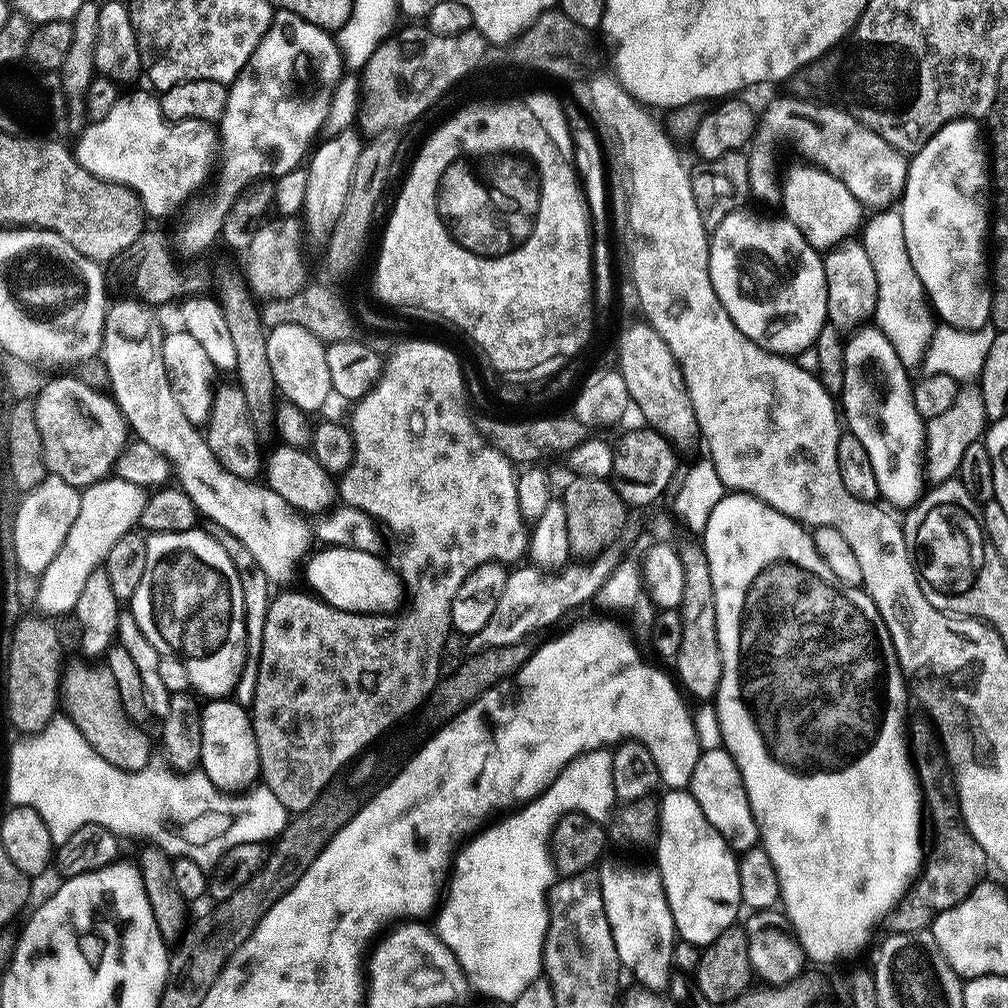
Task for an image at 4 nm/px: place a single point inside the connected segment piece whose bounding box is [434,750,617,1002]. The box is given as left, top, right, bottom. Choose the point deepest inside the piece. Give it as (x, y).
(495, 916)

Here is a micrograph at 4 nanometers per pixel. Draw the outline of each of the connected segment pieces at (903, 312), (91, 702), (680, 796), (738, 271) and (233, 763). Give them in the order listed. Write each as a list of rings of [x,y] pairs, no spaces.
[[[884,210],[877,211],[877,216],[869,224],[867,221],[862,228],[862,243],[866,254],[870,254],[870,266],[874,266],[876,279],[874,320],[880,332],[886,334],[886,338],[894,346],[905,368],[912,370],[921,363],[938,324],[922,282],[914,266],[910,266],[910,254],[906,250],[906,234],[902,230],[900,213],[896,210],[890,213],[882,211]]]
[[[76,664],[71,668],[72,665],[62,676],[62,704],[65,709],[68,707],[67,715],[90,742],[96,755],[106,758],[106,762],[123,772],[145,771],[153,763],[152,744],[144,730],[132,724],[125,715],[111,672],[104,668],[87,668],[84,664]]]
[[[668,790],[665,793],[665,796],[661,800],[658,800],[658,836],[660,832],[660,841],[656,844],[656,861],[654,861],[654,864],[664,883],[664,893],[668,899],[670,914],[676,923],[679,939],[697,946],[707,946],[714,942],[714,938],[718,938],[718,934],[722,934],[727,928],[731,928],[737,923],[736,915],[739,914],[740,908],[742,909],[740,898],[740,866],[737,857],[734,855],[732,849],[728,847],[726,841],[720,837],[718,830],[714,830],[714,826],[710,826],[710,822],[706,822],[706,818],[702,814],[702,806],[698,806],[698,802],[692,797],[691,791]]]
[[[749,210],[730,214],[722,226],[711,229],[708,246],[710,282],[726,306],[726,314],[758,346],[767,352],[795,354],[811,348],[828,318],[826,310],[826,278],[821,253],[811,248],[806,238],[786,218],[771,220],[768,216],[755,216]]]
[[[212,698],[201,707],[200,725],[202,726],[202,754],[199,767],[204,775],[210,778],[210,782],[214,782],[214,786],[222,789],[223,792],[233,794],[255,785],[260,774],[260,759],[256,739],[252,733],[249,711],[235,699]]]

